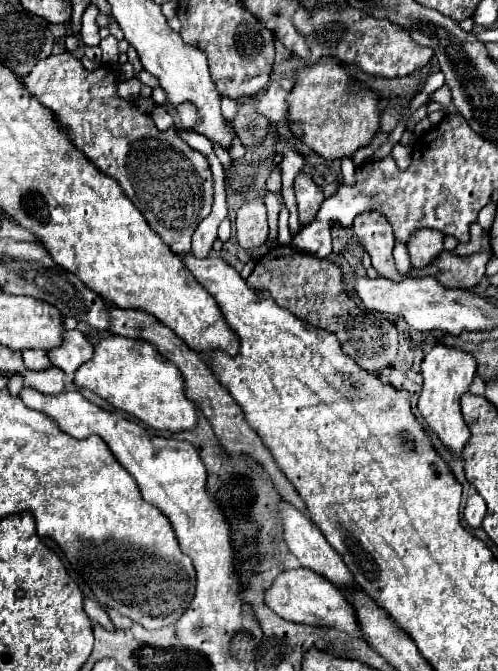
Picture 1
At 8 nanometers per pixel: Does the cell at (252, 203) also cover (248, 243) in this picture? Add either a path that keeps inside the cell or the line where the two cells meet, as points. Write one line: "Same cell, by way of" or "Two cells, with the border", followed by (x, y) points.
Same cell, by way of (244, 241)

